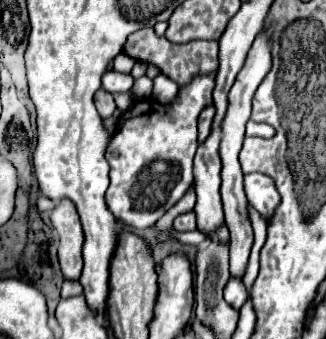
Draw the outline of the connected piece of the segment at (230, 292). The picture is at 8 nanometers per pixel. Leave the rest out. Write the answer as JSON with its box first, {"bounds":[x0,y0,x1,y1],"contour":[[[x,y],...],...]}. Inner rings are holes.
{"bounds":[224,276,248,310],"contour":[[[230,276],[228,286],[224,286],[224,300],[236,310],[240,310],[248,300],[248,290],[238,276]]]}

